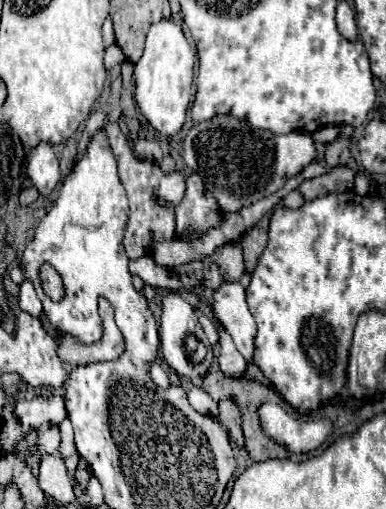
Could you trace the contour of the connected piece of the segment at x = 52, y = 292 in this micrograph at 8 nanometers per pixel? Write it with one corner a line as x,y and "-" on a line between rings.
44,265
40,277
44,283
44,293
54,301
62,301
64,299
64,283
60,281
60,275
50,265

